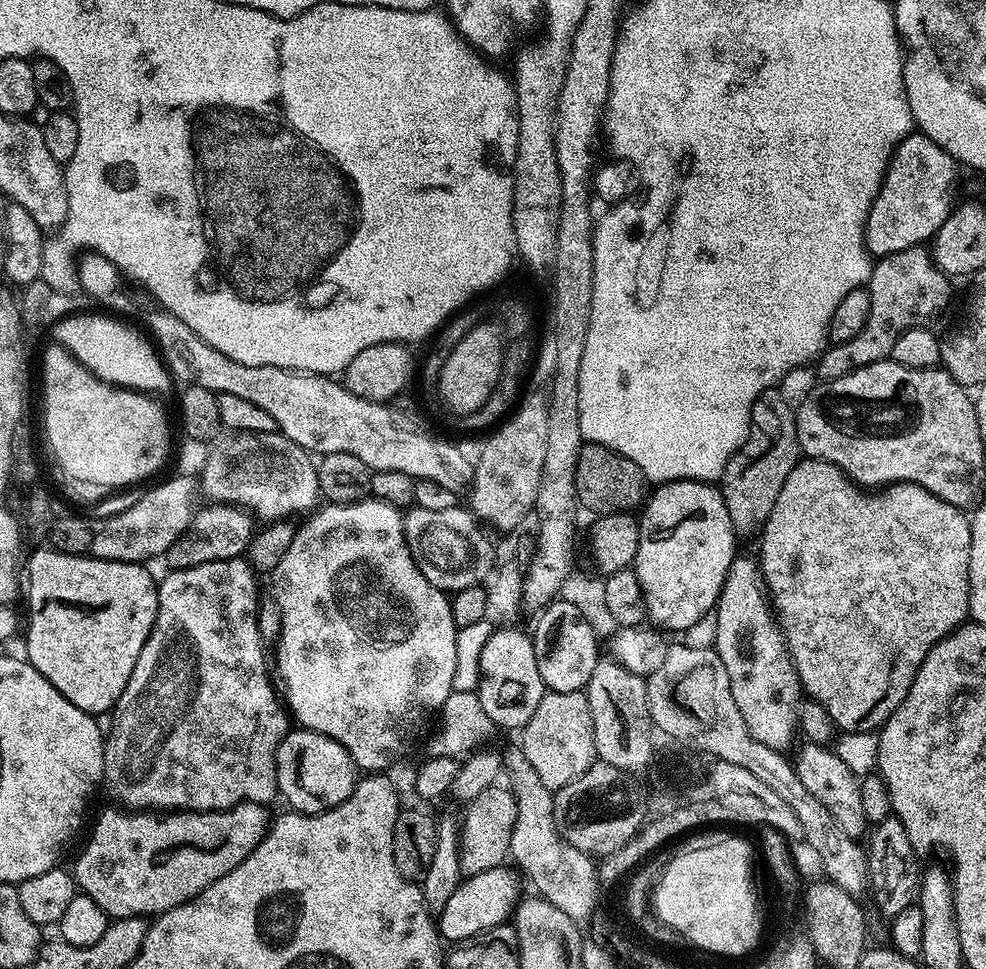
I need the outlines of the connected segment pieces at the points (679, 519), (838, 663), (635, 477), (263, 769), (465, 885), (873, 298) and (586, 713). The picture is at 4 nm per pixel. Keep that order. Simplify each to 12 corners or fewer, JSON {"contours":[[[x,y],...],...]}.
{"contours":[[[669,480],[638,516],[647,619],[715,609],[738,537],[715,483]],[[801,459],[759,533],[803,695],[877,731],[969,619],[969,517]],[[580,447],[577,503],[593,515],[632,512],[648,481],[632,459]],[[247,559],[177,568],[104,742],[128,810],[277,799]],[[511,867],[461,879],[438,913],[445,941],[505,923],[522,896]],[[917,246],[881,256],[870,318],[815,365],[821,381],[887,360],[894,342],[952,300]],[[545,691],[518,746],[542,786],[598,760],[584,692]]]}

